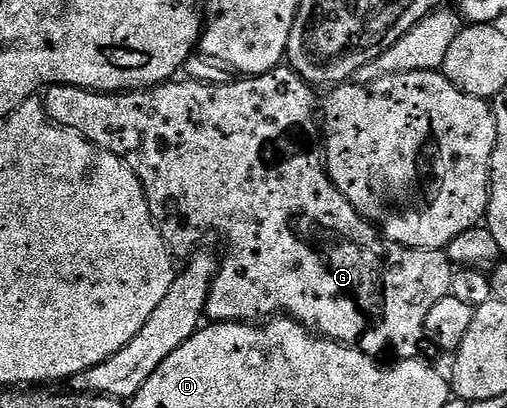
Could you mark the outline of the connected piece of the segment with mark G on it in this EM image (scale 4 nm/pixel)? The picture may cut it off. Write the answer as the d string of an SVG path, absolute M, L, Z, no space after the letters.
M279 66L273 68L270 72L264 73L262 76L238 78L238 81L236 81L235 84L233 84L233 82L224 84L201 84L200 82L196 82L189 78L182 78L177 82L160 84L157 88L144 88L136 92L128 92L125 94L103 94L100 92L90 92L86 88L68 86L67 84L55 84L45 89L44 97L46 96L46 100L44 99L44 107L48 119L54 124L57 124L58 127L68 128L71 132L78 132L85 140L92 142L97 148L103 148L105 152L111 152L116 158L120 158L130 167L132 174L136 174L136 178L142 183L142 189L144 190L146 201L148 202L148 210L152 214L155 224L157 224L160 231L162 231L164 242L169 246L171 253L173 253L175 257L186 258L199 251L201 244L198 243L200 243L209 232L219 232L219 234L226 239L226 253L221 253L218 273L212 282L212 290L208 294L208 302L206 303L206 316L209 317L211 321L219 324L252 324L283 316L295 320L297 324L303 324L304 327L309 328L311 332L325 339L335 340L337 344L345 344L347 346L359 348L365 356L372 356L375 358L394 356L390 358L413 360L421 353L418 351L421 350L422 344L424 345L424 341L426 340L426 319L428 318L428 310L432 310L432 306L436 306L436 302L440 302L440 298L450 295L450 283L452 282L456 269L454 265L450 263L450 259L447 258L445 251L431 250L429 248L403 248L401 244L388 243L381 231L379 231L375 225L371 224L366 217L361 216L352 206L352 202L348 202L348 198L344 194L340 194L340 190L331 182L330 175L326 173L324 152L320 147L320 124L316 119L316 104L314 108L314 92L315 89L307 84L305 80L301 80L290 67Z

